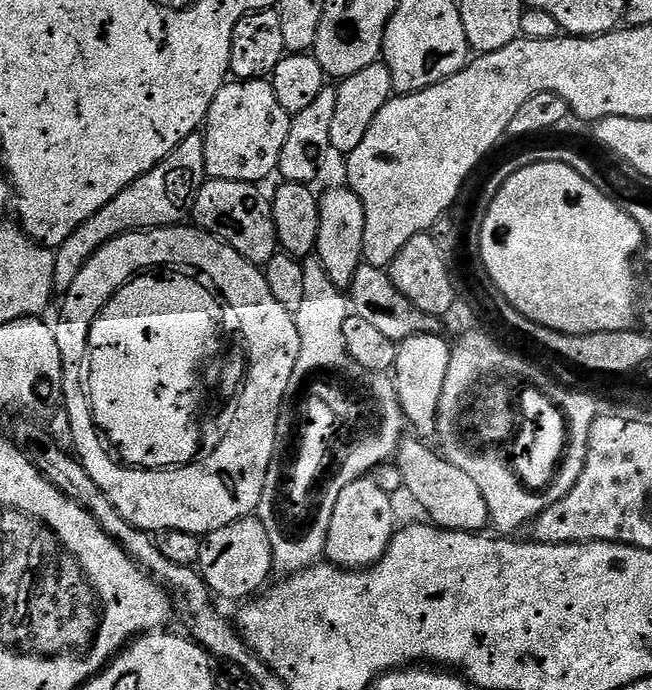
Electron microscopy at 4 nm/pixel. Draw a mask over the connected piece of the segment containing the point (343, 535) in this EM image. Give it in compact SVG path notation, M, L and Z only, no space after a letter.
M365 478L350 482L342 494L338 494L338 502L334 502L334 515L330 517L330 530L326 538L324 556L331 563L338 564L343 568L368 568L376 564L386 554L388 543L392 541L397 531L396 508L392 505L393 497L382 486L378 486L375 479Z

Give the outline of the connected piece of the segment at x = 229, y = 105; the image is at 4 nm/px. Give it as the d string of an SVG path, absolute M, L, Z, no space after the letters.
M267 79L263 80L237 80L226 82L218 90L218 94L214 94L214 102L210 102L210 110L206 114L202 125L202 135L204 138L204 171L209 180L225 180L226 182L246 182L247 184L259 185L260 180L267 178L271 172L275 173L280 166L282 158L282 146L286 146L286 134L290 134L290 126L292 125L292 117L286 110L282 110L282 105L278 102L278 98L274 98L274 90L271 83Z

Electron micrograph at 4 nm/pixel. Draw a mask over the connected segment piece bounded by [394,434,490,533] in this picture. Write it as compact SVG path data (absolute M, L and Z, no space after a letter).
M405 435L400 448L394 457L398 470L402 470L402 482L422 507L428 511L427 519L438 528L452 531L479 532L485 531L490 524L486 498L482 498L482 490L474 483L474 478L466 474L451 459L439 456L432 448L427 448L419 435Z

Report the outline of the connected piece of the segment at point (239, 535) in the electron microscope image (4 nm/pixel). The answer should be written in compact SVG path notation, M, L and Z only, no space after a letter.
M255 515L244 516L242 519L238 519L237 522L224 526L220 530L210 532L203 541L198 570L213 595L221 599L224 597L228 600L245 601L257 595L267 585L266 580L269 576L273 575L274 556L271 538L263 521Z

